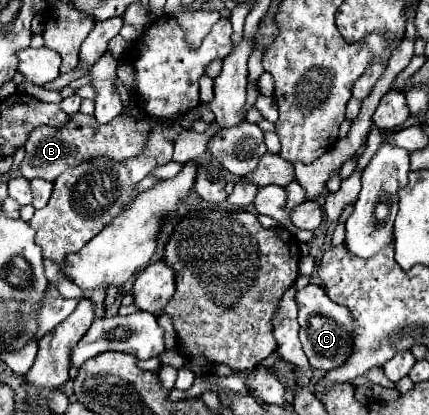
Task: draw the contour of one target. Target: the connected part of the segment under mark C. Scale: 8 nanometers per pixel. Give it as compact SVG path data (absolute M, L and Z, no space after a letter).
M308 283L304 289L296 293L296 303L298 303L300 341L310 365L326 373L346 363L354 349L354 321L350 317L350 311L344 305L334 303L328 297L326 289L314 283Z

